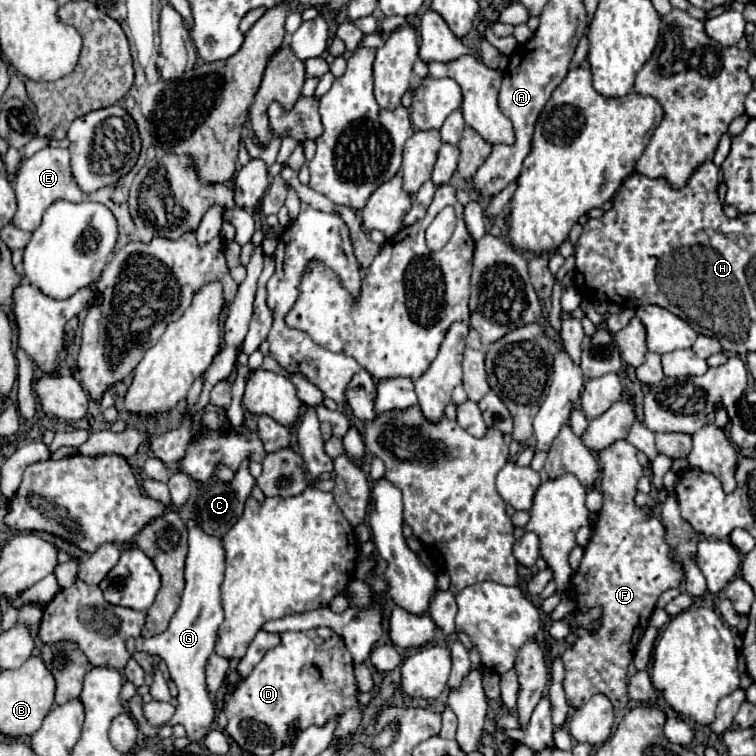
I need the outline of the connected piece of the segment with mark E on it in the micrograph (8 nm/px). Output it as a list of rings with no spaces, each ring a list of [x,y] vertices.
[[[47,146],[39,152],[35,152],[29,160],[21,164],[21,170],[15,180],[15,196],[17,196],[17,212],[13,216],[15,228],[23,228],[27,232],[33,232],[41,224],[43,212],[55,202],[55,200],[69,200],[69,202],[83,202],[85,192],[77,186],[71,166],[69,166],[69,150],[65,148],[53,148]]]

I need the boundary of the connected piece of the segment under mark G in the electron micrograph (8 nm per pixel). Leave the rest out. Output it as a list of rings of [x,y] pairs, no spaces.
[[[197,520],[187,522],[189,530],[189,554],[185,564],[185,590],[181,596],[181,606],[169,622],[169,628],[153,638],[137,638],[137,650],[147,650],[149,654],[159,654],[171,678],[179,690],[179,704],[175,716],[169,720],[169,726],[181,724],[189,726],[189,738],[201,740],[215,720],[215,706],[207,692],[205,682],[205,664],[207,658],[215,650],[217,628],[223,622],[223,608],[221,608],[221,582],[225,572],[225,548],[221,538],[209,536],[199,528]]]

